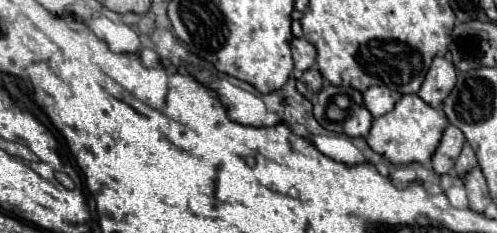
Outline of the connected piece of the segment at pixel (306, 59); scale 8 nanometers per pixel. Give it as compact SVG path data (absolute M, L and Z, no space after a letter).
M293 39L291 41L291 53L293 53L293 61L295 67L301 71L307 71L315 65L315 47L307 41L307 39Z

